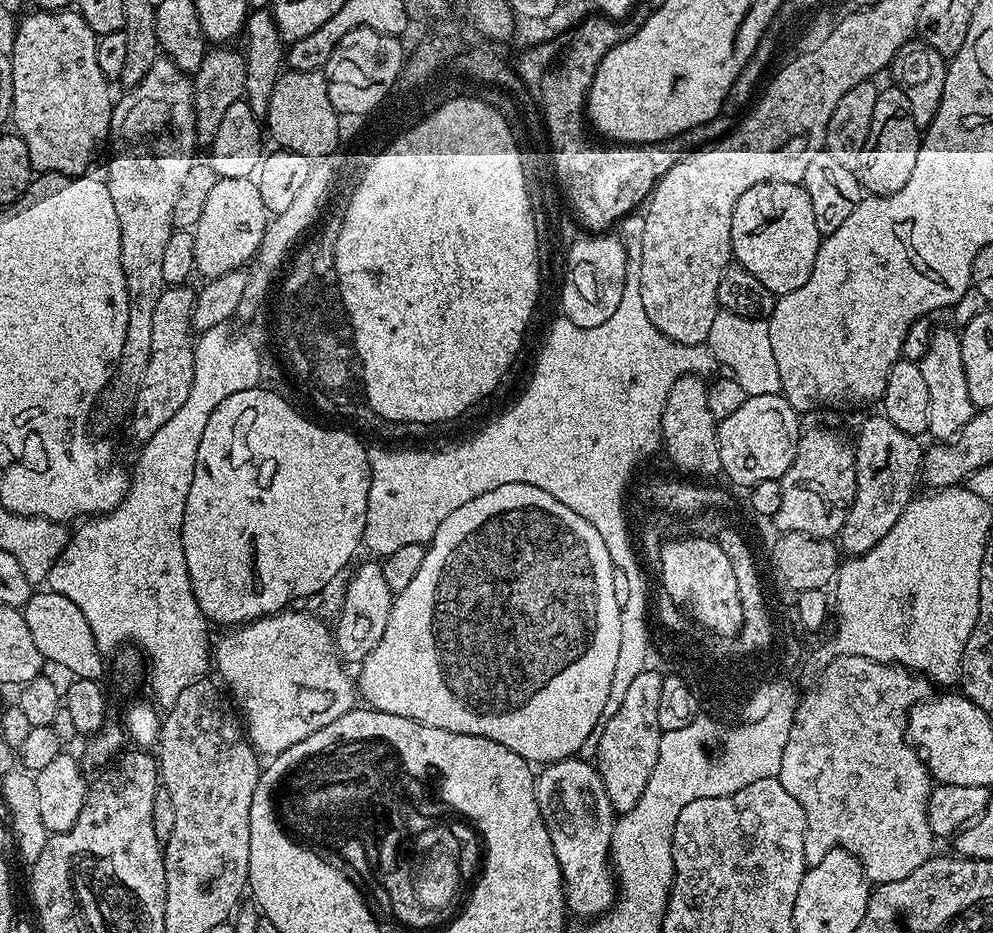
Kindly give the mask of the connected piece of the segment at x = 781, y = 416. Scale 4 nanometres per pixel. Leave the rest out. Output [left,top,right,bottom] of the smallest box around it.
[716,392,801,486]

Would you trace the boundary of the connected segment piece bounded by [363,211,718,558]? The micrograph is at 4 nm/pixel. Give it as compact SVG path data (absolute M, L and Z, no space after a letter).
M639 211L623 216L618 225L618 235L628 250L628 273L618 310L614 310L602 326L589 328L557 318L544 336L532 377L513 408L506 409L497 420L490 421L477 436L441 452L419 452L416 448L391 452L388 448L368 448L372 477L366 502L365 549L385 558L411 543L427 546L441 522L450 518L458 506L466 506L466 502L507 484L529 484L538 486L538 490L546 490L550 498L558 498L562 506L570 506L570 510L586 518L590 526L595 526L596 520L626 519L624 491L640 460L654 455L661 447L662 410L666 398L670 398L670 386L674 386L680 376L711 377L711 372L718 368L707 343L674 342L662 335L646 315L640 285L640 247L645 227L646 222Z

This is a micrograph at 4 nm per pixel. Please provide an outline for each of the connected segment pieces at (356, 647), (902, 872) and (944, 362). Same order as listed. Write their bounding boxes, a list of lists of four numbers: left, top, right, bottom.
[[334,559,394,666],[778,656,934,885],[918,327,974,442]]

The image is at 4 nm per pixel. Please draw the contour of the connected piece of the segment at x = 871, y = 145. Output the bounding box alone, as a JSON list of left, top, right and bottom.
[854,86,921,196]

